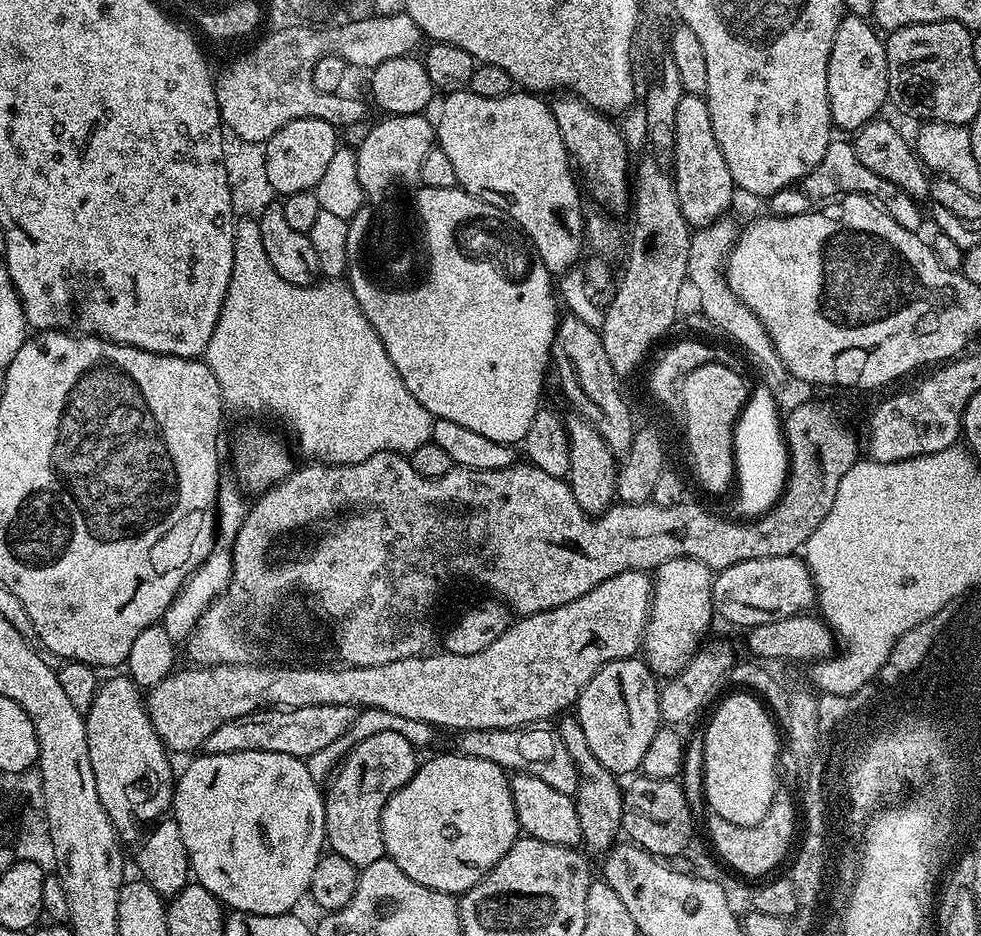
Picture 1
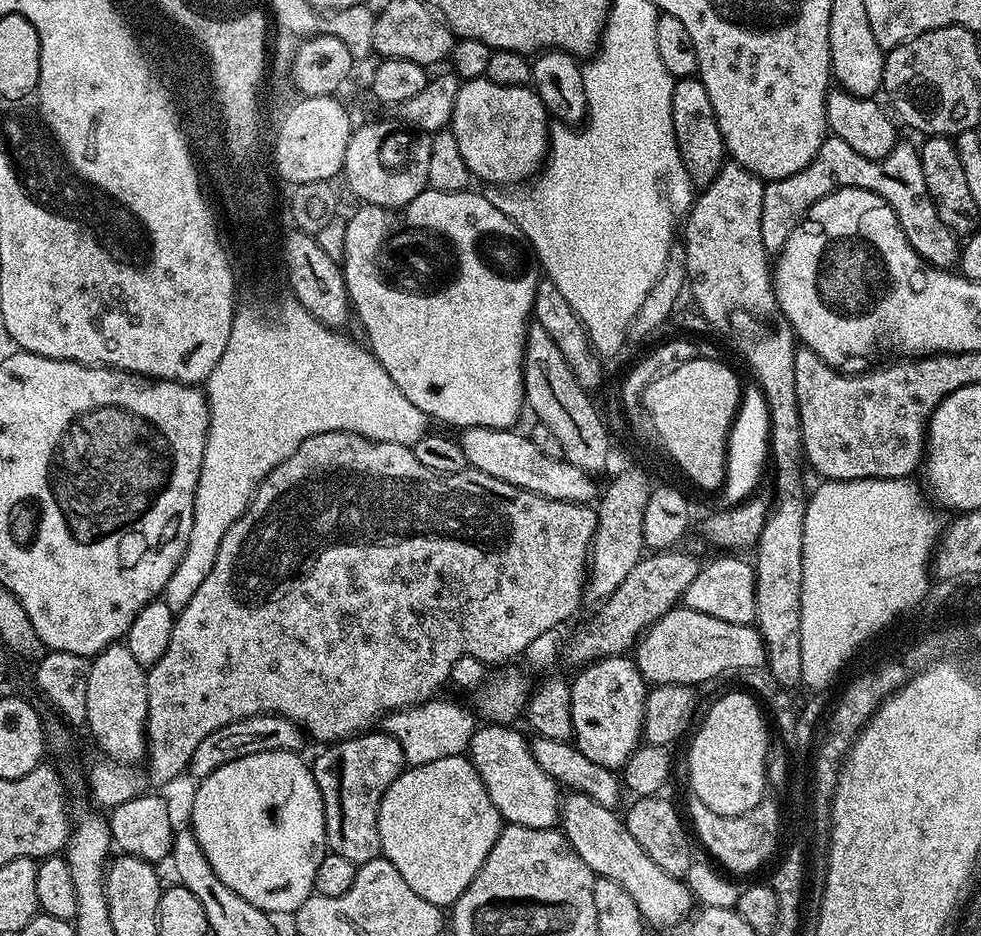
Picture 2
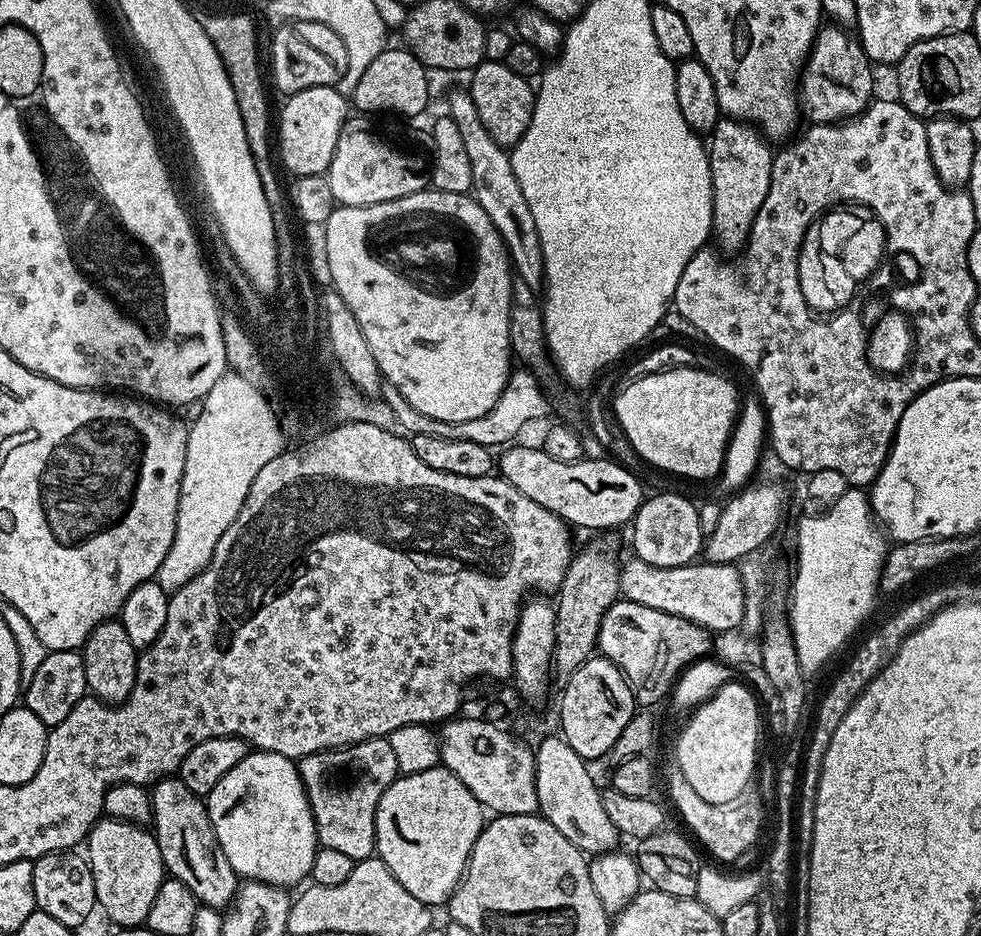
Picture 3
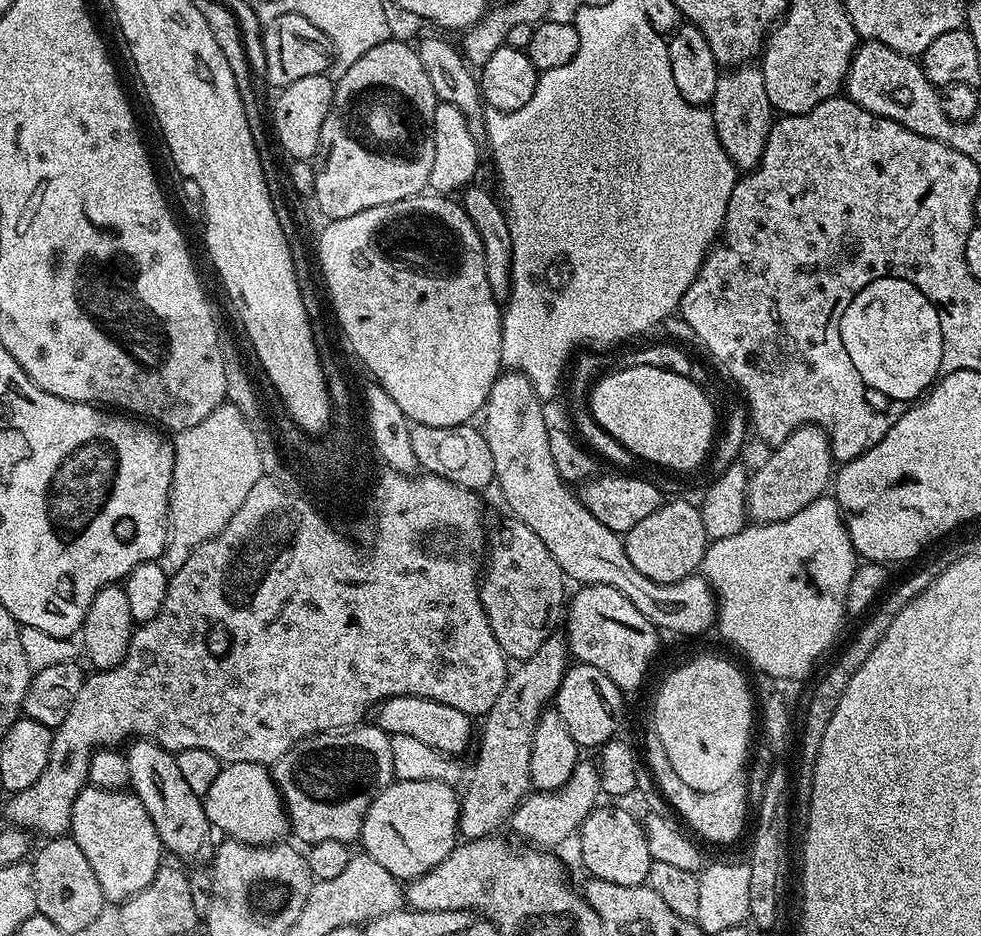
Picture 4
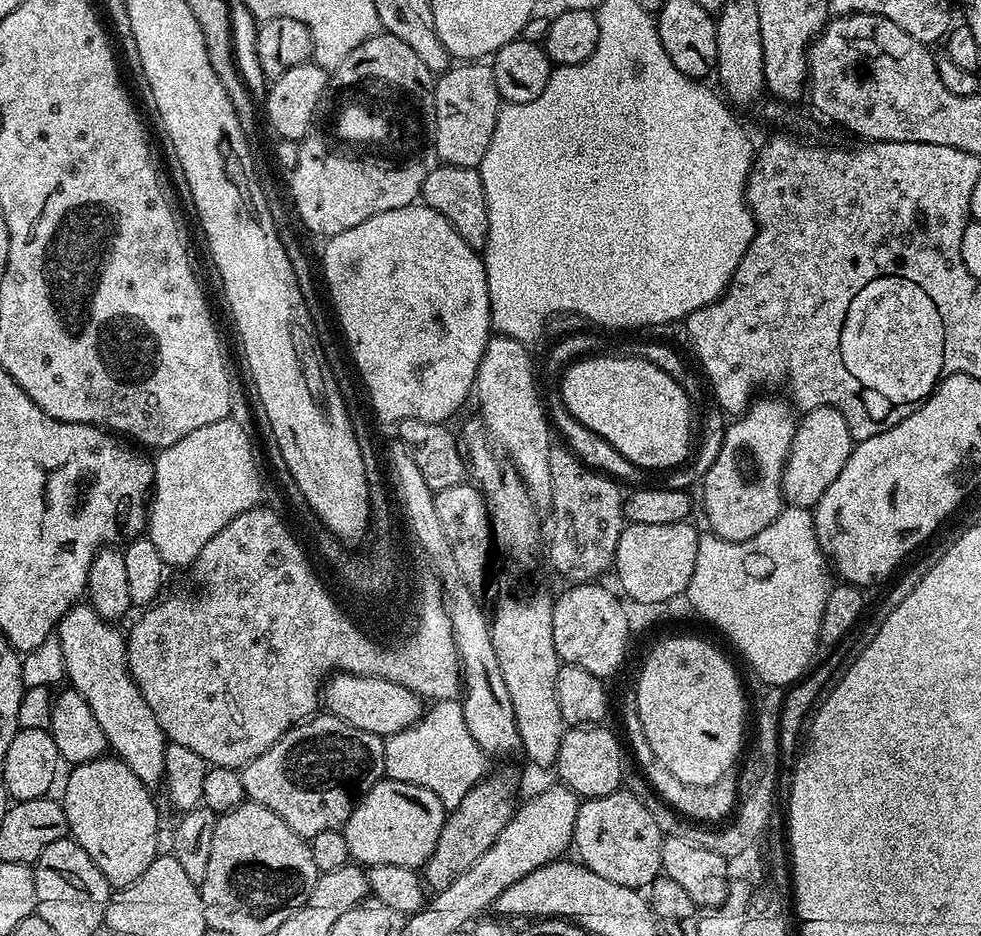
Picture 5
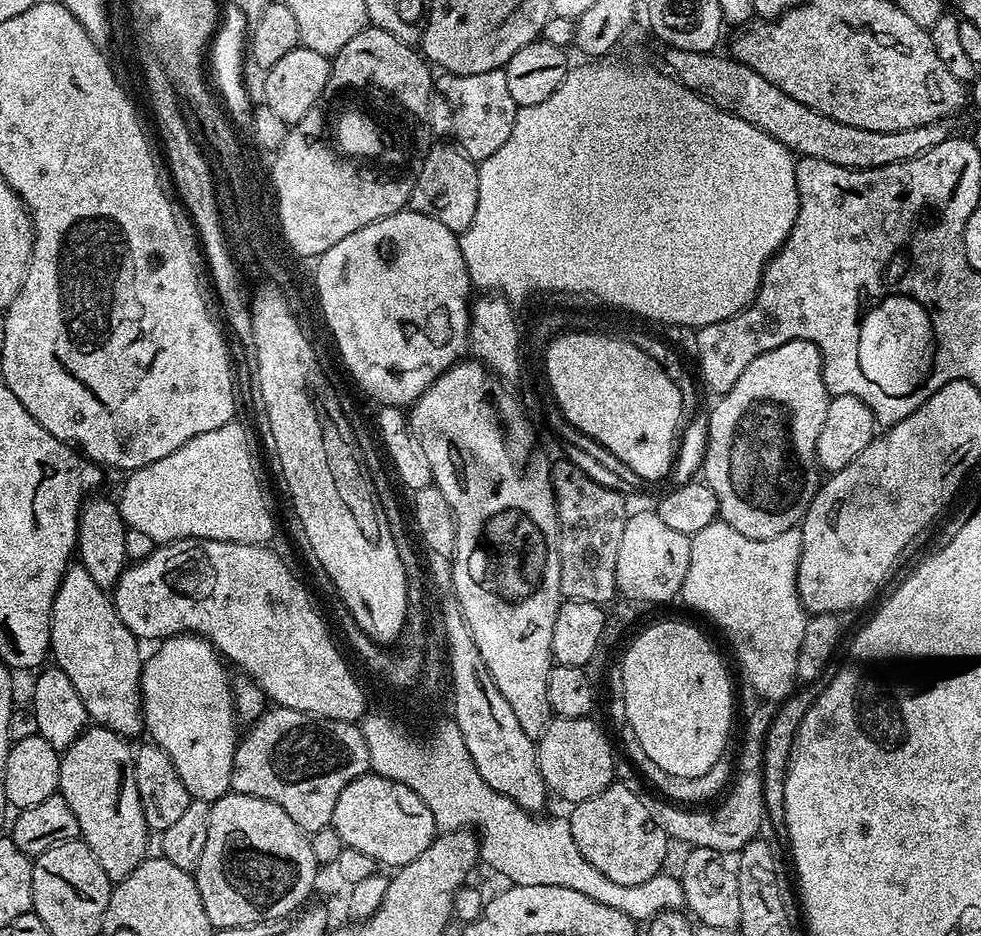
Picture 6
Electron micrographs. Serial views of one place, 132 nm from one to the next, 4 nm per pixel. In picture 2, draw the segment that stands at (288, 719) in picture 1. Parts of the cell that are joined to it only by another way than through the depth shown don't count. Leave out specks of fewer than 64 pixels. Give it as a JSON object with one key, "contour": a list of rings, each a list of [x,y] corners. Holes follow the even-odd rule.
{"contour":[[[248,716],[245,720],[235,720],[212,734],[206,734],[202,742],[190,754],[190,762],[186,769],[187,775],[196,776],[197,781],[205,780],[214,770],[218,770],[220,764],[242,758],[246,754],[258,754],[259,752],[295,752],[301,751],[300,747],[306,741],[306,733],[303,728],[288,720],[285,716]]]}

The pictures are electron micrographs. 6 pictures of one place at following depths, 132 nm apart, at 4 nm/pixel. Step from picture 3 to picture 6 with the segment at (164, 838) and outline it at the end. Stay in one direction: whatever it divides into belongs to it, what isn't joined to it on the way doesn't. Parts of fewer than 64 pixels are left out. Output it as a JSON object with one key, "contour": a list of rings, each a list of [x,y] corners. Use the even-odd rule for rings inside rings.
{"contour":[[[79,562],[73,563],[66,570],[58,586],[52,607],[52,621],[48,627],[48,638],[51,659],[55,667],[61,668],[66,678],[74,682],[74,690],[78,690],[78,698],[82,698],[82,706],[86,706],[89,721],[93,725],[117,732],[125,738],[133,738],[132,736],[142,732],[144,714],[140,695],[141,641],[137,640],[134,634],[130,634],[130,630],[126,630],[122,618],[118,618],[111,595],[100,588],[98,582],[90,578],[90,574],[86,574],[86,570]]]}

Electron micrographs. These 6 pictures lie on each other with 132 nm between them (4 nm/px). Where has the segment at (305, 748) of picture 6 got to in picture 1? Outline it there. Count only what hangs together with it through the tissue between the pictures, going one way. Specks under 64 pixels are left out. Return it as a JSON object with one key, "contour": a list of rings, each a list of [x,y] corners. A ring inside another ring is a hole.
{"contour":[[[383,732],[382,734],[370,734],[358,746],[349,750],[348,755],[344,757],[331,781],[332,789],[327,789],[326,799],[324,802],[324,834],[326,844],[331,851],[336,852],[346,862],[353,864],[357,870],[362,870],[370,866],[370,862],[378,862],[385,859],[384,839],[382,838],[382,814],[384,807],[387,806],[388,800],[410,778],[415,774],[418,767],[418,750],[402,734],[393,732]]]}

